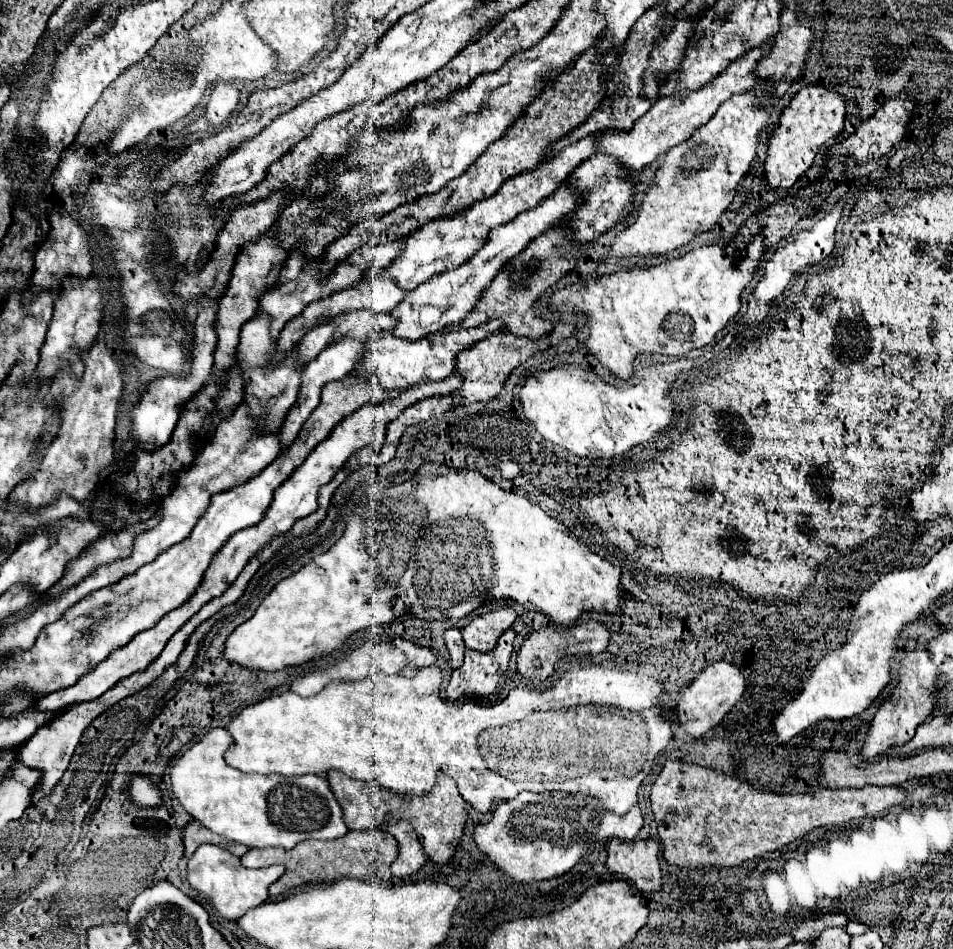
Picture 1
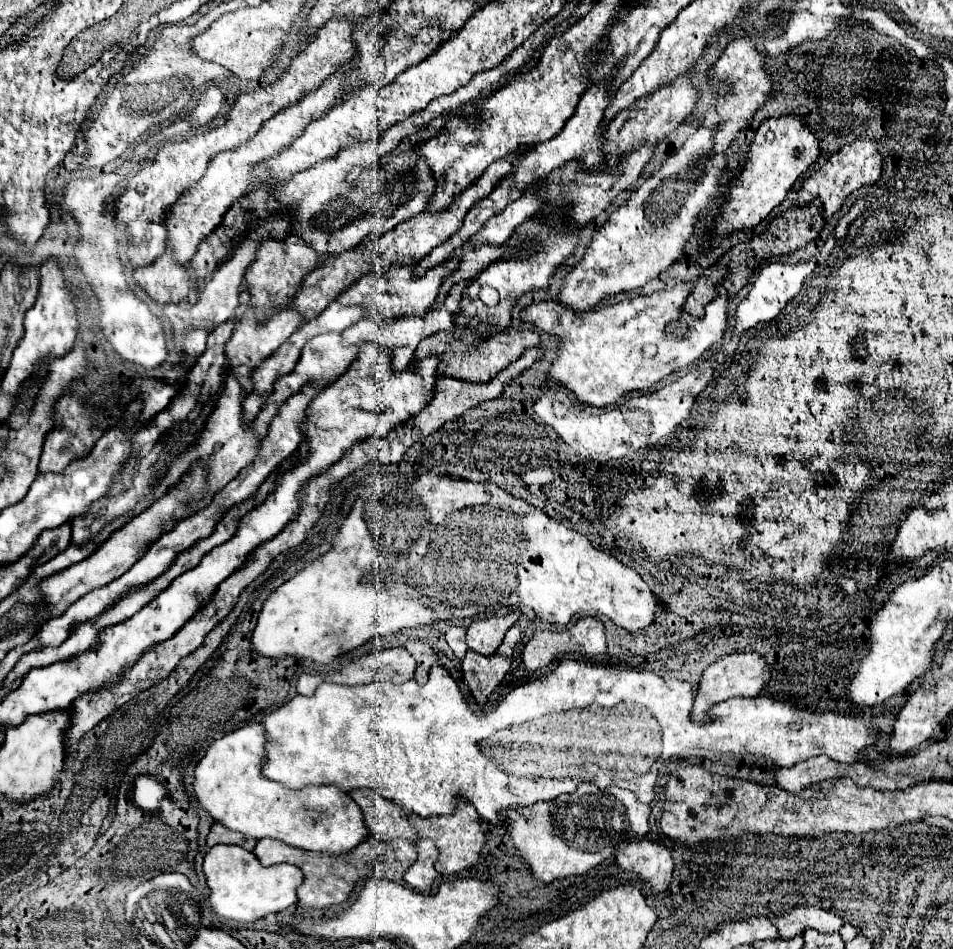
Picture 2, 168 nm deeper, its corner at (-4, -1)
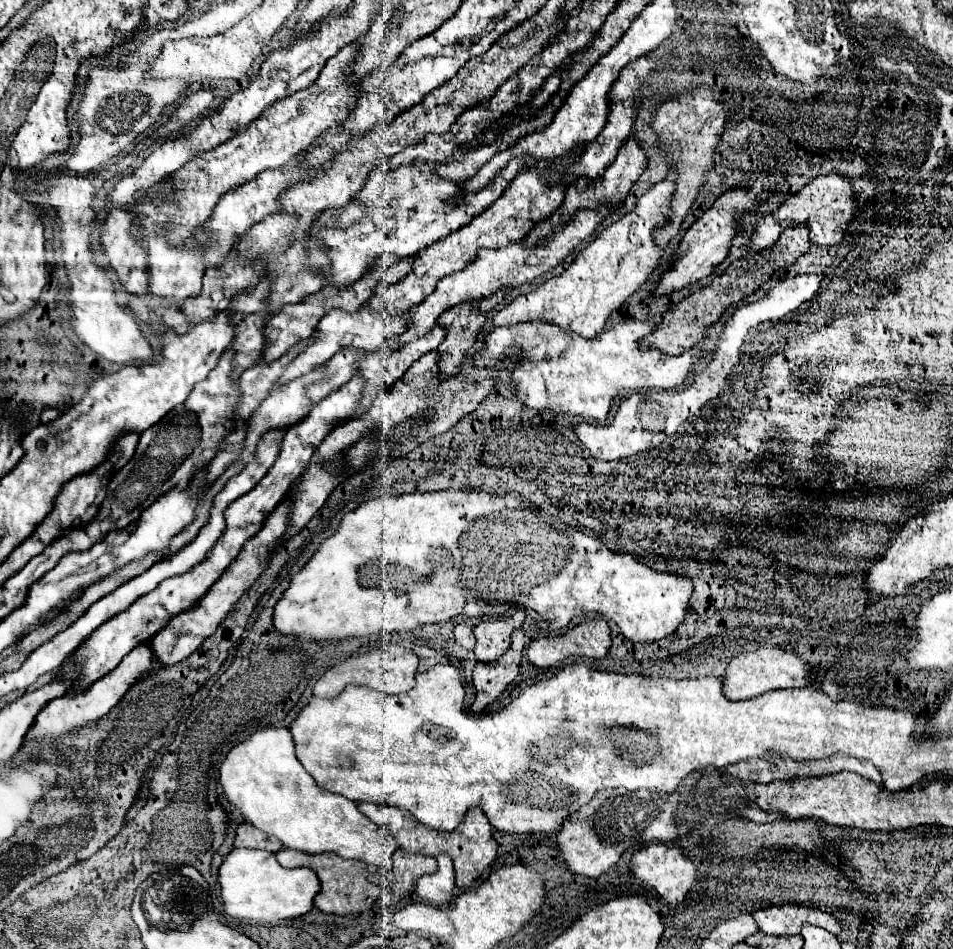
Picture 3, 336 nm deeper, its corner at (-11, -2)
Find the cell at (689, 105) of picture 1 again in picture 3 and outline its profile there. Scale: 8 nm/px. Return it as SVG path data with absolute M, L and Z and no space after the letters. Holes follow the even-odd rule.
M603 204L599 208L585 208L585 210L577 210L573 214L571 220L567 220L561 230L549 234L547 238L541 238L537 246L533 246L531 250L527 246L523 246L523 240L517 240L517 242L509 242L507 246L503 248L497 248L497 250L487 250L487 248L481 248L477 252L477 258L465 266L465 270L459 270L457 274L449 274L445 278L441 278L441 282L437 284L435 292L429 294L429 298L425 298L425 302L417 304L415 308L411 308L411 326L405 334L401 334L399 340L391 342L389 344L389 352L391 350L397 350L399 346L411 342L411 340L417 340L421 336L425 336L429 330L433 330L433 324L437 322L437 318L451 306L455 304L461 304L461 302L467 302L467 300L477 300L477 298L487 298L491 294L495 294L499 288L515 288L515 286L521 286L525 282L531 282L535 278L539 278L541 274L553 270L559 262L563 262L565 256L569 256L581 242L585 242L593 232L595 228L603 222L603 218L615 210L615 206L611 204Z

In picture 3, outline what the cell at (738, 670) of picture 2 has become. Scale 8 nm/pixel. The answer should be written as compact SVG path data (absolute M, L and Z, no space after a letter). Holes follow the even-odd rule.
M765 646L755 652L739 654L727 664L727 670L723 676L723 694L731 700L747 700L747 698L755 698L755 696L769 692L769 690L803 688L809 682L811 682L811 678L809 678L805 660L797 658L795 654L787 654L779 648Z

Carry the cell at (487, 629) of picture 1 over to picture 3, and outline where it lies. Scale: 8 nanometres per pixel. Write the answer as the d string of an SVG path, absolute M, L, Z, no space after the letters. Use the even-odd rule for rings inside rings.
M517 610L515 616L507 620L483 620L479 622L473 632L477 638L475 656L479 662L493 662L505 654L511 646L511 634L519 624L525 620L525 612Z

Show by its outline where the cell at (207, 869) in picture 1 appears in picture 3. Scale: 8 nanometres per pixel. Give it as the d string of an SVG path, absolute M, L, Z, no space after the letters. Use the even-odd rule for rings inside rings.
M233 848L221 868L219 884L225 912L241 920L279 922L285 918L307 914L313 908L313 898L319 892L319 878L309 868L283 868L273 852Z

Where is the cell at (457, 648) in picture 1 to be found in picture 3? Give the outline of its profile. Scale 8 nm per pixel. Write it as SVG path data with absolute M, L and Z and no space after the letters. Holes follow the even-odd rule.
M459 622L459 624L455 626L453 634L455 634L455 640L457 640L459 646L463 646L465 650L473 650L473 646L475 646L475 636L473 636L473 628L471 628L469 624Z

